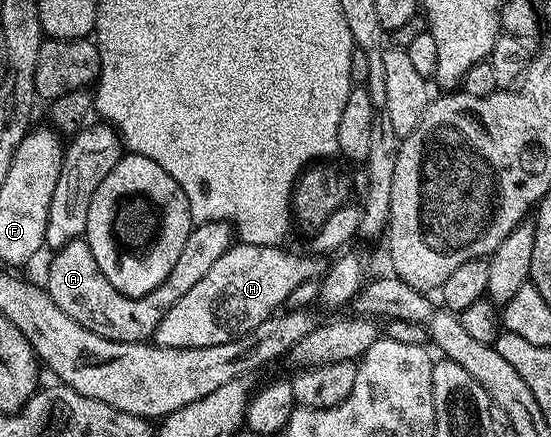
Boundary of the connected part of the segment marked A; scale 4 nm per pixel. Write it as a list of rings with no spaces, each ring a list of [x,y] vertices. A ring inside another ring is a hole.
[[[213,220],[207,224],[191,227],[188,234],[188,242],[184,242],[184,250],[180,250],[180,258],[176,258],[176,266],[172,266],[172,274],[156,290],[152,290],[143,296],[125,296],[104,278],[100,266],[96,266],[96,258],[92,258],[92,250],[86,245],[85,239],[79,238],[68,242],[63,248],[57,249],[46,268],[46,280],[44,287],[46,293],[76,322],[87,325],[92,334],[100,334],[109,340],[116,342],[146,342],[153,337],[158,323],[164,318],[164,314],[204,274],[216,263],[216,258],[230,249],[235,243],[236,232],[225,220]]]

